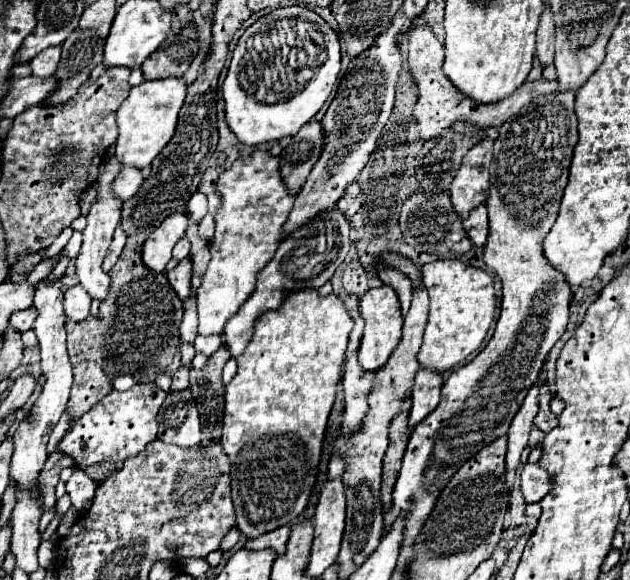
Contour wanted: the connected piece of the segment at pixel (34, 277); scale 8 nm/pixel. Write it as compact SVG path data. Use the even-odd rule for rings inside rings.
M45 258L41 260L41 262L34 267L31 273L29 273L27 281L30 284L34 284L35 282L45 278L53 268L53 263L55 263L55 259L53 258Z

